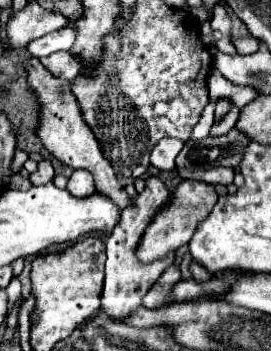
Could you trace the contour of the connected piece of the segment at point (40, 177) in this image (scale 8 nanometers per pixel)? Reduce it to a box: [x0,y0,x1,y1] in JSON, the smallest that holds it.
[30,161,54,185]

